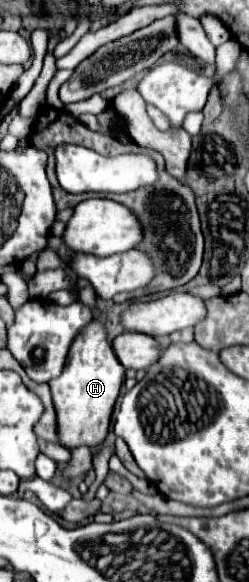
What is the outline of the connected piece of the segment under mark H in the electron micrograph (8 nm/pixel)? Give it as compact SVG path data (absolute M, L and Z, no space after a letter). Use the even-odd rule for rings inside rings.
M97 322L87 324L71 344L63 374L49 382L57 412L59 444L63 444L67 450L75 450L79 446L95 448L105 442L111 426L111 414L121 394L123 378L125 368L113 356L105 328Z

